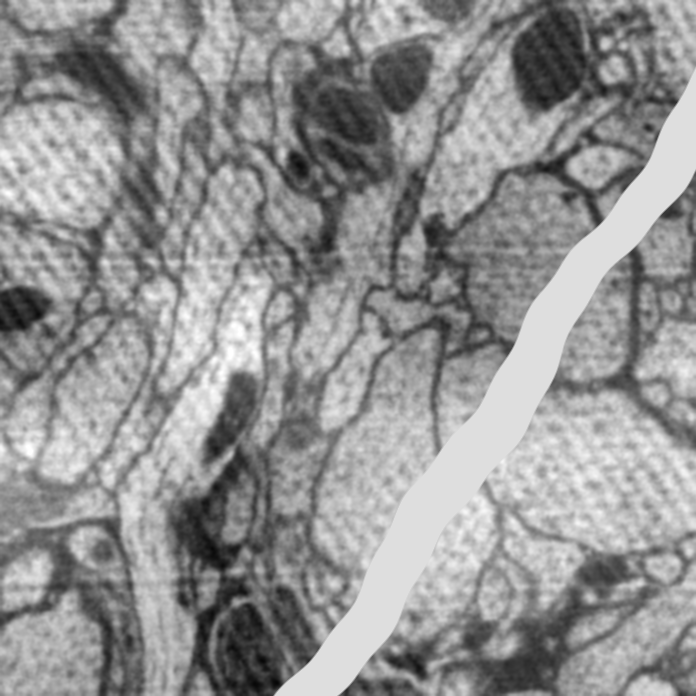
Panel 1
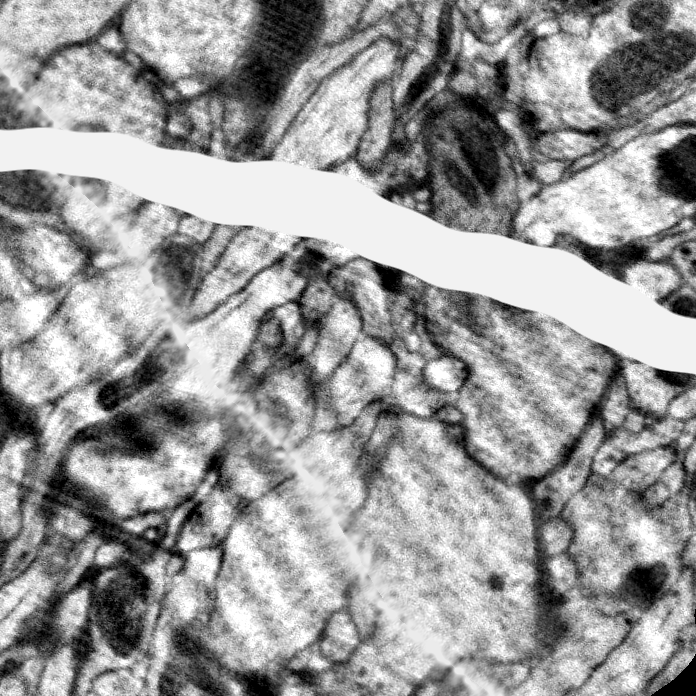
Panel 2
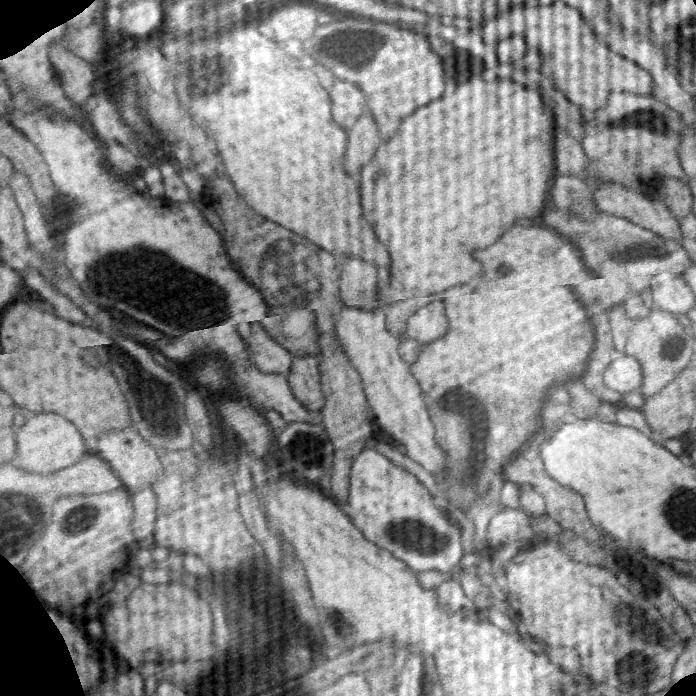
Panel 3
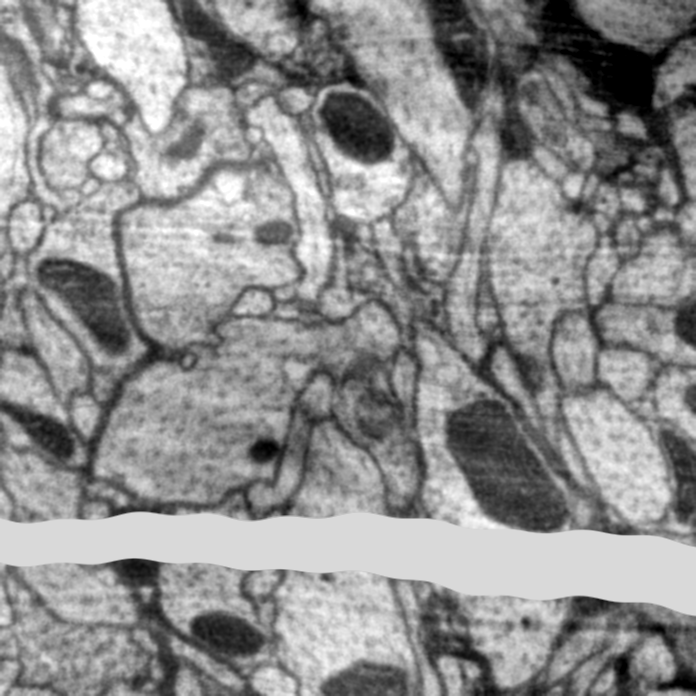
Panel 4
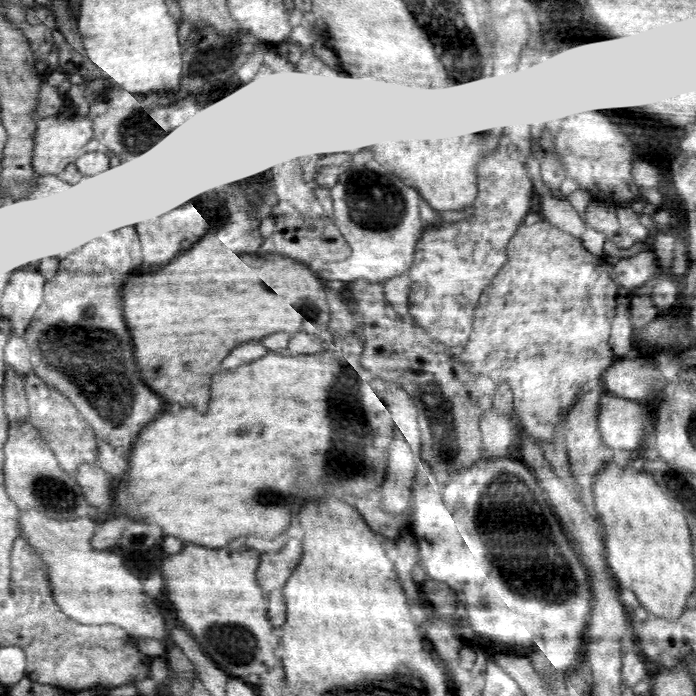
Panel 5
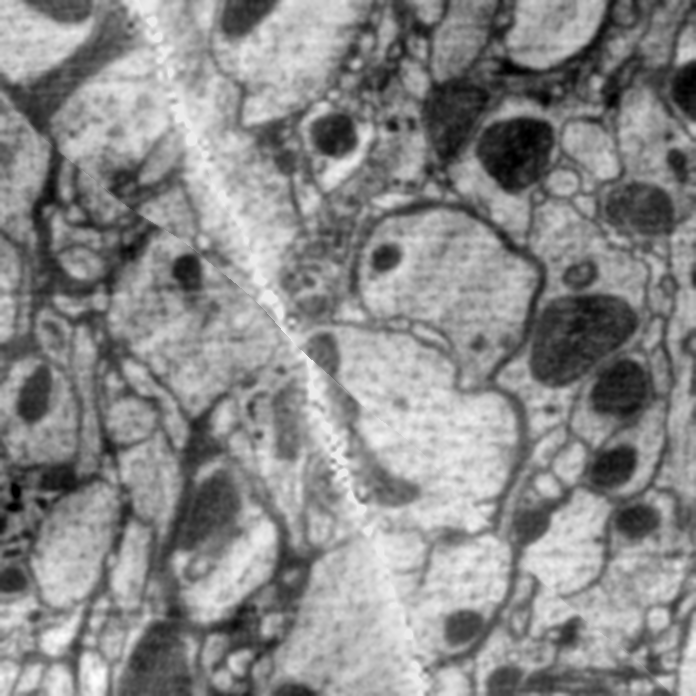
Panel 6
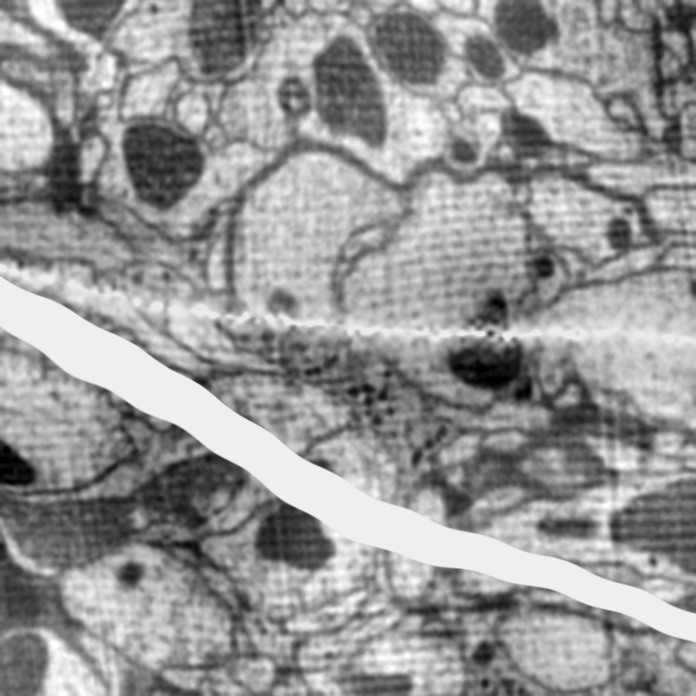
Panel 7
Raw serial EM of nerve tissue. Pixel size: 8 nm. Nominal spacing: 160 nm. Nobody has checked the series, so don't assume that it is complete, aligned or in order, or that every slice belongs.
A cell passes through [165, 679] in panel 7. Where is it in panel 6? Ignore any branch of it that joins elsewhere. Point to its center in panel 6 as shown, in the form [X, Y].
[65, 178]

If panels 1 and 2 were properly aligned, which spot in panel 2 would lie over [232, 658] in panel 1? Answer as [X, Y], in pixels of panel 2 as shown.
[110, 604]

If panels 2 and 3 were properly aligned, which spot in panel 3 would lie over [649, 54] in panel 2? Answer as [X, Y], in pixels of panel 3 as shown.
[634, 635]

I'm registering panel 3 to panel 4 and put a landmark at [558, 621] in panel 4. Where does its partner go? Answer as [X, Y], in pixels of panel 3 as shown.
[63, 234]

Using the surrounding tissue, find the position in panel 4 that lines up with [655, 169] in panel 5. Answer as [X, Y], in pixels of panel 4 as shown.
[637, 107]

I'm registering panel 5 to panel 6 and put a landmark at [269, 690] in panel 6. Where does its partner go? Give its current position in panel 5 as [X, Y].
[438, 686]

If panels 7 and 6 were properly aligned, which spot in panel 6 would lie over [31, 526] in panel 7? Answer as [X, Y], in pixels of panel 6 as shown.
[188, 0]

